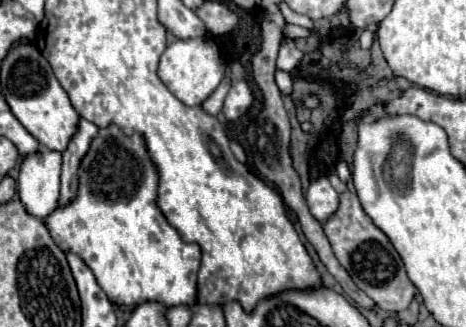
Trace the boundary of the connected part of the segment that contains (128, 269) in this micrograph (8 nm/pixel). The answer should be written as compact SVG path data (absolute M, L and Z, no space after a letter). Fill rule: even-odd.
M115 123L99 129L99 135L91 141L87 155L79 163L77 171L77 195L67 205L57 209L43 221L57 247L63 253L79 255L93 271L99 287L115 303L139 305L145 301L159 301L163 305L191 305L197 299L197 271L201 265L201 251L197 243L185 243L181 235L167 223L157 207L159 173L147 145L139 133L125 135Z

